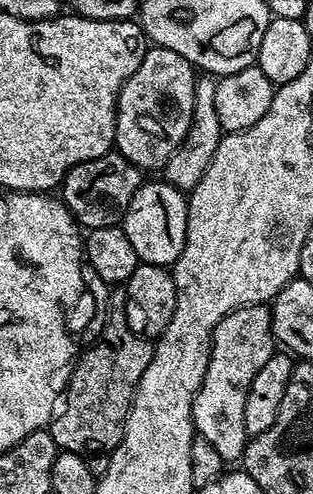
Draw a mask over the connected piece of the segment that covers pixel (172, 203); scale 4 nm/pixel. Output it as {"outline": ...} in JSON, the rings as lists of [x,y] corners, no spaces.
{"outline":[[[157,178],[151,184],[150,181],[144,182],[136,194],[132,194],[132,202],[128,202],[126,217],[120,226],[124,234],[128,234],[128,242],[132,242],[141,263],[172,266],[180,258],[188,230],[187,199],[185,191],[162,178]]]}

